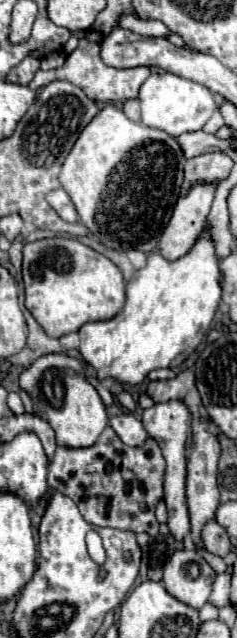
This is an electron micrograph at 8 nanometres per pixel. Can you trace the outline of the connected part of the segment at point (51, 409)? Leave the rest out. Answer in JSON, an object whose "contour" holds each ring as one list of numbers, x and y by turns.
{"contour":[[47,354,35,360,27,370,23,370,21,388,27,390,27,394,31,396,35,414,47,420,55,430,59,446,67,448,93,446,109,422,105,404,99,398,97,390,85,380,85,370,81,362,65,354]]}

